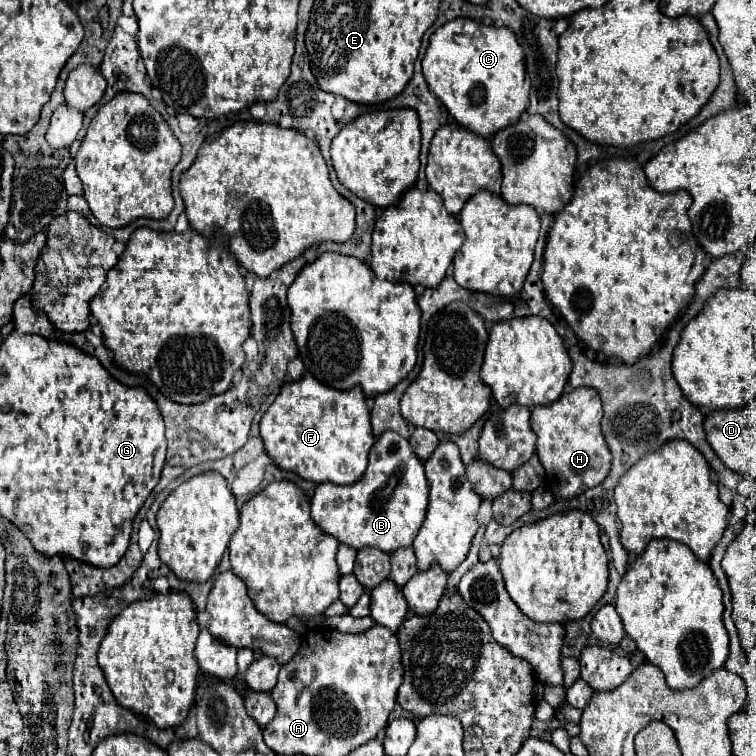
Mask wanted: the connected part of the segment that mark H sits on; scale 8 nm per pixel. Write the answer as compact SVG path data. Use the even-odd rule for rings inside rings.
M576 388L570 394L562 394L560 400L552 402L552 404L542 404L542 406L534 406L532 408L532 430L538 436L536 442L536 454L546 470L546 486L552 490L554 496L560 498L574 498L578 494L582 494L588 488L598 486L610 470L610 452L608 446L604 442L602 430L600 430L600 420L602 420L602 402L600 396L594 388Z

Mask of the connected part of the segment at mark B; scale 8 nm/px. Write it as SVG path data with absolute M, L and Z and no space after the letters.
M384 432L384 436L376 438L370 450L370 464L358 482L342 488L336 488L336 484L316 486L312 496L312 520L324 534L334 536L338 542L350 548L358 550L364 546L374 546L384 552L394 552L396 548L412 546L416 532L424 522L426 504L428 504L428 486L422 462L416 458L406 438L402 438L396 432Z

